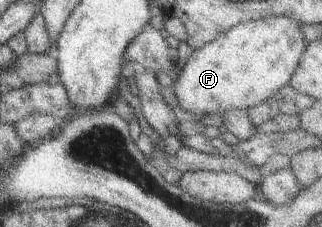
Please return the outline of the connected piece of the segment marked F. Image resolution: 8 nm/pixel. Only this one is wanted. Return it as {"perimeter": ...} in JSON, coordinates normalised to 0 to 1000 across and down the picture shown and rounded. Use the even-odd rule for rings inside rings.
{"perimeter":[[[888,70],[733,106],[575,260],[534,370],[553,471],[599,498],[615,529],[643,502],[683,507],[717,480],[767,485],[801,463],[894,370],[947,198],[932,106]]]}

